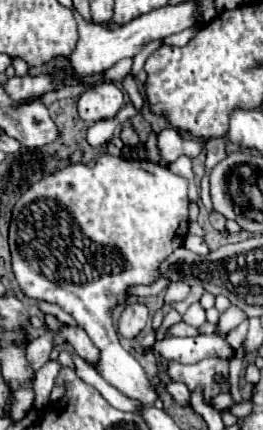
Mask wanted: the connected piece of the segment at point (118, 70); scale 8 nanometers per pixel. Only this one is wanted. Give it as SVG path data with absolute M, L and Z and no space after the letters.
M125 58L125 60L121 60L121 62L117 62L113 68L109 68L107 72L105 72L105 76L109 78L109 80L113 80L113 82L123 82L123 78L129 74L129 70L131 70L131 64L133 64L133 60L131 58Z

